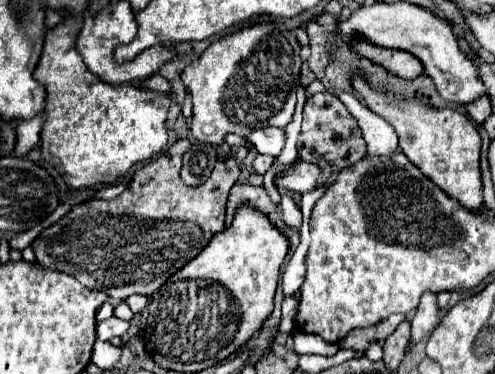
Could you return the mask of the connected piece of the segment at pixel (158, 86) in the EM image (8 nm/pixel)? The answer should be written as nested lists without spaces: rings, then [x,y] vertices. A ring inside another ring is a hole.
[[[153,75],[149,77],[145,83],[143,83],[145,89],[151,89],[151,91],[159,91],[159,93],[171,93],[171,83],[163,77],[163,75]]]

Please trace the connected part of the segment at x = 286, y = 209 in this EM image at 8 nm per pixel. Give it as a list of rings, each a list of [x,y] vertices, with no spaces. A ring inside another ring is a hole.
[[[283,195],[281,209],[283,209],[283,221],[285,221],[285,225],[289,225],[289,227],[293,227],[295,231],[299,231],[299,229],[301,229],[301,211],[299,211],[299,207],[293,203],[293,199],[289,199],[287,195]]]

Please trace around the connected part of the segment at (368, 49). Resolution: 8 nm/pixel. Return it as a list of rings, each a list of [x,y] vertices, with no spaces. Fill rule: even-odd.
[[[355,41],[353,47],[361,57],[373,61],[375,65],[385,67],[389,73],[393,73],[397,77],[417,79],[423,73],[423,63],[407,51],[385,49],[385,47],[377,47],[373,43],[367,43],[367,41]]]

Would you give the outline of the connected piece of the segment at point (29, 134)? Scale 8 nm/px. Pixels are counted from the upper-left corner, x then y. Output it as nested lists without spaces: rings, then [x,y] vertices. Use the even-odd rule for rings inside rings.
[[[33,117],[29,121],[19,121],[19,125],[17,125],[15,155],[25,157],[33,147],[39,145],[41,127],[43,127],[43,117]]]

